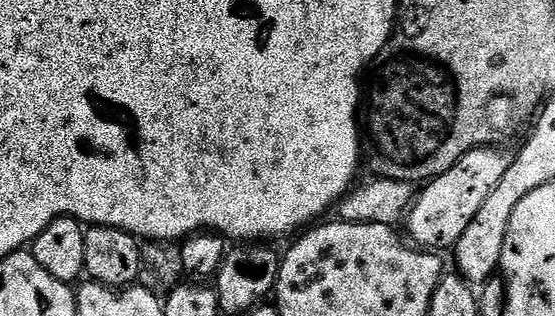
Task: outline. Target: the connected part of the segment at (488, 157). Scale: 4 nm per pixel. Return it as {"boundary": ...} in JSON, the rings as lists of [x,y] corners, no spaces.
{"boundary":[[[500,147],[473,148],[451,170],[428,181],[416,193],[415,199],[407,213],[409,224],[408,239],[418,248],[426,250],[456,249],[459,238],[463,238],[463,230],[471,226],[471,218],[479,214],[483,202],[491,195],[491,190],[499,186],[503,174],[507,174],[510,157],[500,152]]]}

